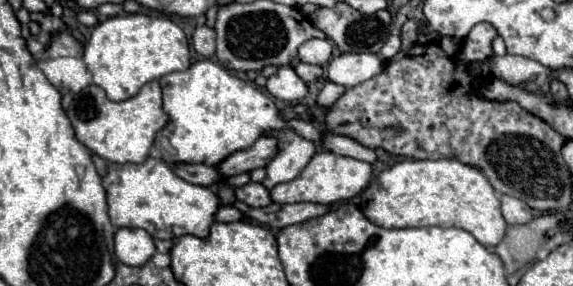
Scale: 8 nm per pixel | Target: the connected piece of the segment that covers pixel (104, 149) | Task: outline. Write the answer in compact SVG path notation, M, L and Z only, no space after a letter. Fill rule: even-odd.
M157 80L147 82L133 98L123 102L111 102L107 100L105 92L99 86L89 86L83 90L87 100L95 106L93 118L83 118L77 112L77 106L67 108L67 116L75 128L77 140L83 142L91 152L97 156L109 160L109 162L143 162L149 156L149 148L153 146L157 130L161 130L167 124L167 114L161 108L161 86Z

